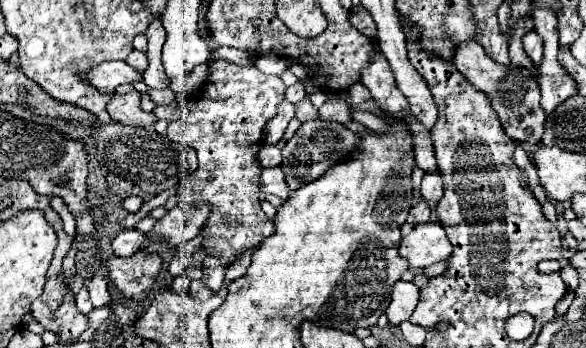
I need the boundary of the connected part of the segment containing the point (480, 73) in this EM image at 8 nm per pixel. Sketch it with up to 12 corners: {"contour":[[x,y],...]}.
{"contour":[[476,40],[454,64],[490,98],[512,140],[538,144],[546,114],[528,68],[498,64]]}

